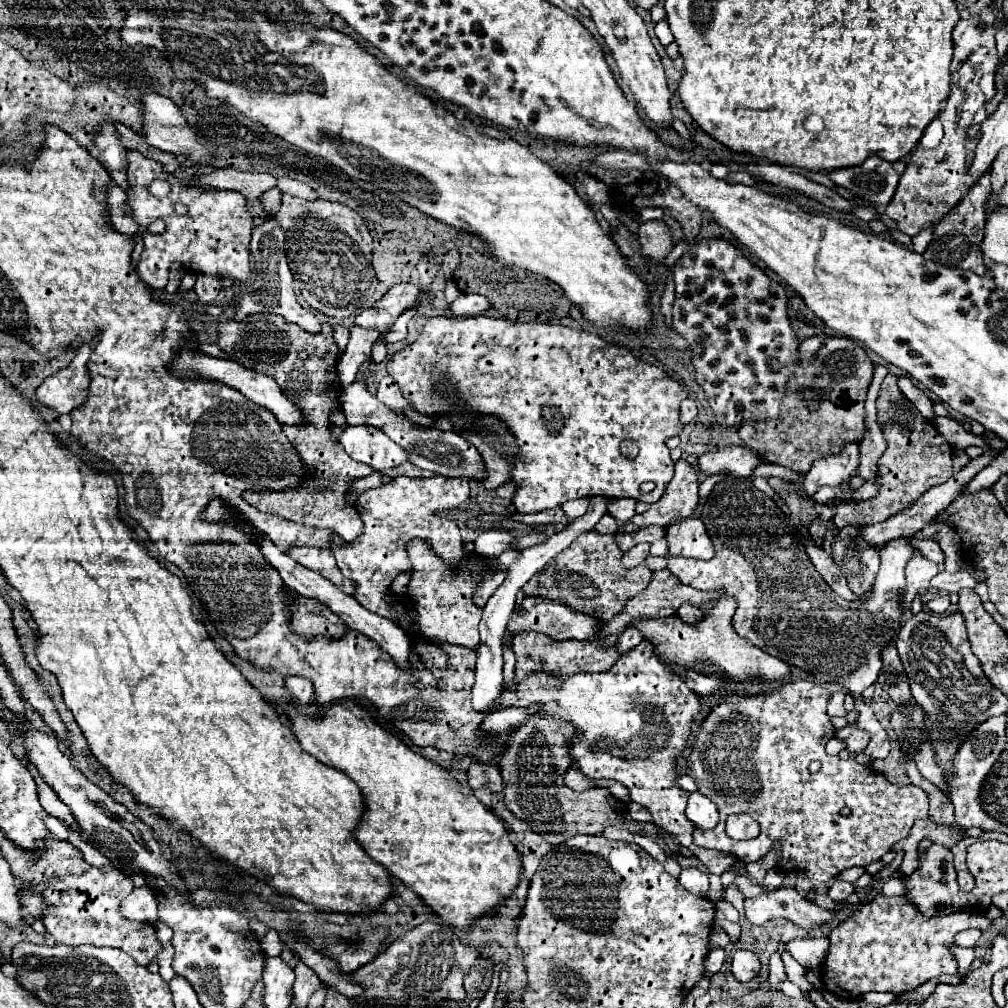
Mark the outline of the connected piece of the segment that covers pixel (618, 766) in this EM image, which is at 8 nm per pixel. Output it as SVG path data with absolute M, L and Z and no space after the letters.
M642 641L638 647L624 653L622 659L618 659L618 663L608 673L598 673L598 675L578 673L566 681L536 673L528 677L524 683L516 683L512 687L516 689L516 695L508 695L504 689L504 695L500 697L500 703L496 707L510 707L510 705L528 707L534 703L542 703L542 707L538 709L540 715L550 713L564 721L572 721L574 729L584 733L582 737L576 737L576 735L572 737L572 757L578 763L578 767L582 767L584 775L588 775L590 779L614 779L626 785L630 789L632 801L648 807L654 817L654 823L662 827L666 833L674 835L678 845L688 847L708 867L710 873L722 875L736 861L734 855L714 851L714 849L702 849L692 843L694 823L690 823L684 813L686 799L690 793L678 787L676 783L678 781L676 763L678 763L678 755L686 749L688 737L692 735L694 721L700 717L702 703L700 703L700 697L684 683L684 679L658 659L658 653L650 641Z

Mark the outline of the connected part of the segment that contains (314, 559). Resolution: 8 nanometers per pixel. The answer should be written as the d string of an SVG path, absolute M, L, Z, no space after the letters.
M290 547L288 555L294 561L298 561L300 565L306 565L308 569L316 571L318 575L322 575L330 583L338 585L338 589L342 589L346 595L354 595L356 583L352 579L346 579L340 575L340 569L336 565L332 549L326 549L326 547Z

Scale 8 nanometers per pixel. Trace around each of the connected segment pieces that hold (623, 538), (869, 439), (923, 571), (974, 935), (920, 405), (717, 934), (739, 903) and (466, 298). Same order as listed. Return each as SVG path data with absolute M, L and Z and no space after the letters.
M652 529L638 531L638 535L636 535L636 531L634 531L634 533L626 533L626 531L622 533L622 531L618 531L618 533L614 533L614 539L616 539L620 551L622 551L622 553L628 553L628 551L630 551L630 549L632 549L640 539L642 539L642 533L646 533L646 537L648 537L646 541L650 541L650 535L652 535L650 531L652 531Z
M866 397L866 431L864 439L860 441L860 467L858 473L866 481L874 479L876 475L876 463L884 451L884 437L880 433L878 421L876 421L876 397Z
M920 551L912 553L912 559L906 565L906 607L914 599L920 587L930 587L930 579L938 573L938 565L922 557Z
M970 927L970 929L964 929L956 935L956 943L960 947L974 947L980 941L980 937L982 937L982 931L976 927Z
M900 377L898 379L898 387L900 391L916 405L916 409L928 419L928 421L934 421L936 419L936 413L934 413L934 403L930 401L930 397L918 387L912 383L912 379L908 377Z
M714 927L712 929L712 933L710 933L710 947L714 949L714 947L726 947L730 943L730 937L728 937L728 933L722 929L722 927Z
M731 884L727 888L727 899L739 911L740 917L743 917L743 915L745 914L744 911L745 897L742 895L742 893L737 889L737 887L734 884Z
M460 295L452 305L452 315L462 315L462 317L472 317L472 315L482 315L486 309L490 309L490 301L484 295Z

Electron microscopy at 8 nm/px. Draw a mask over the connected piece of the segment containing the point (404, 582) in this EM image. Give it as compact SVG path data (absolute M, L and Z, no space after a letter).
M408 571L408 573L400 573L394 581L392 581L392 593L396 593L396 595L404 595L406 593L406 589L408 589L408 581L412 579L412 571Z

